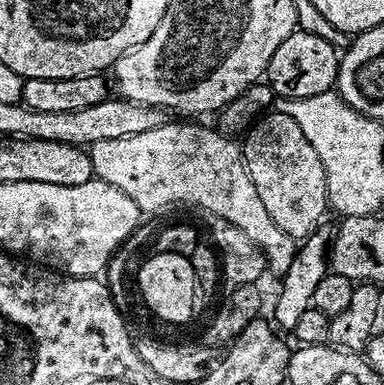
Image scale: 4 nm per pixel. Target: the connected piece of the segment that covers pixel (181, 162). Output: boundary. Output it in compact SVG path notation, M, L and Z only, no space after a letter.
M169 122L154 130L142 130L142 134L130 134L130 138L94 142L90 155L95 179L118 186L144 214L167 204L193 204L199 210L218 214L238 226L263 250L269 273L290 270L298 241L274 226L274 218L270 218L262 198L258 198L258 190L254 190L254 182L250 182L241 145L215 127L203 128L200 122L180 123L184 124Z

